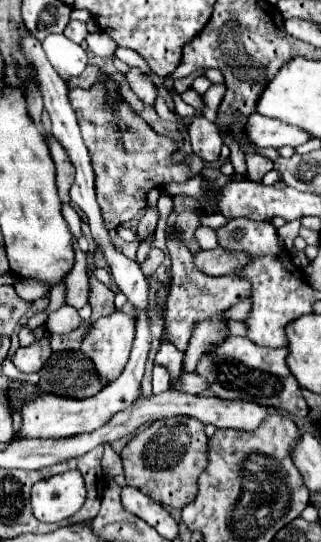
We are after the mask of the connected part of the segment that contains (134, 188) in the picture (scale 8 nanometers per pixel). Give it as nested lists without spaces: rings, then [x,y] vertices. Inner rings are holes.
[[[98,81],[88,91],[72,89],[68,99],[76,111],[84,143],[92,157],[96,195],[108,229],[134,219],[136,213],[146,207],[146,193],[150,189],[158,189],[168,183],[186,183],[192,177],[188,159],[182,159],[180,163],[172,161],[172,155],[178,151],[178,147],[170,137],[158,135],[142,117],[130,109],[128,103],[120,103],[118,109],[108,105],[104,83]]]

